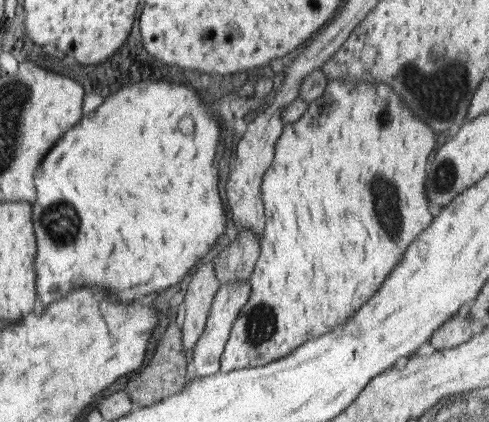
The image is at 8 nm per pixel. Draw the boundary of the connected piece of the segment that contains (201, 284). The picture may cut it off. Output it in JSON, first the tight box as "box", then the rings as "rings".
{"box":[180,261,220,359],"rings":[[[215,261],[203,265],[192,275],[180,316],[182,341],[187,359],[192,357],[196,342],[206,328],[207,317],[220,286]]]}

